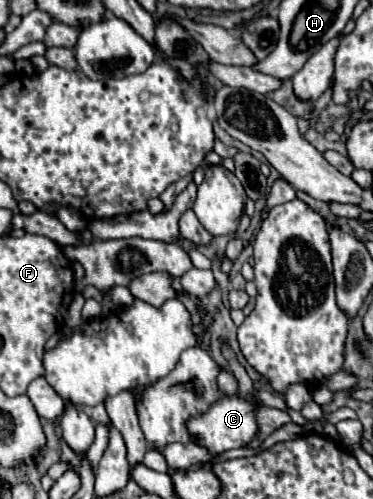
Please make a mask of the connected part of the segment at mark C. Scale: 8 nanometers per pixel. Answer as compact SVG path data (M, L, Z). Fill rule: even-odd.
M222 398L222 400L216 400L214 404L210 404L206 412L192 416L186 422L186 428L192 434L194 444L204 446L210 454L222 454L226 450L244 446L246 442L250 442L256 436L256 432L258 432L256 410L244 398Z

